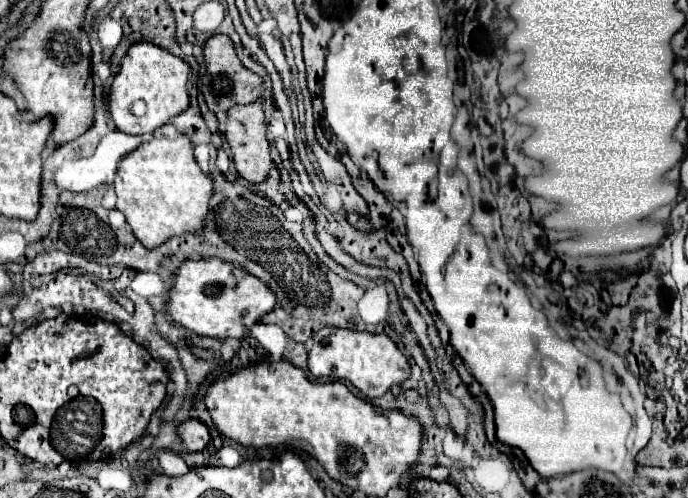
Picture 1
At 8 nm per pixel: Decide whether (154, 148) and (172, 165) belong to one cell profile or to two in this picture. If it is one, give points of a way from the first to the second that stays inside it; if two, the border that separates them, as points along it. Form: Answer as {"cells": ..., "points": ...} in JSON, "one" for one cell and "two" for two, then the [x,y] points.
{"cells":"one","points":[[161,159]]}

